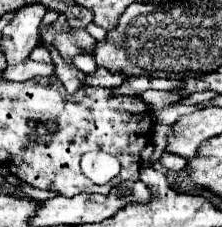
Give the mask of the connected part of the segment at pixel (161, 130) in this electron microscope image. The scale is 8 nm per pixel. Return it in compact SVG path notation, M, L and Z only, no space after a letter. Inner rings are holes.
M154 125L154 133L153 133L153 140L155 144L155 150L151 158L143 162L140 168L145 168L148 166L153 165L155 162L159 161L161 158L162 153L164 152L166 145L167 145L167 136L168 133L172 131L172 125Z

